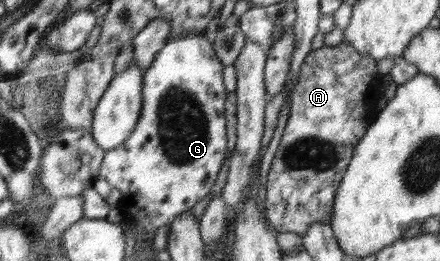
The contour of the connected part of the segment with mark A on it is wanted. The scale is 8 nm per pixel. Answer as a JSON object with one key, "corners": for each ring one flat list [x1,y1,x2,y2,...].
{"corners":[[343,43,338,46,324,45,311,51,300,68,297,85,290,94,289,118,268,172,264,213,269,226,273,226,277,233,295,232,303,236,315,222,330,224,340,181,358,141,377,114,378,102,384,96,386,86,385,77,378,73,377,61]]}

